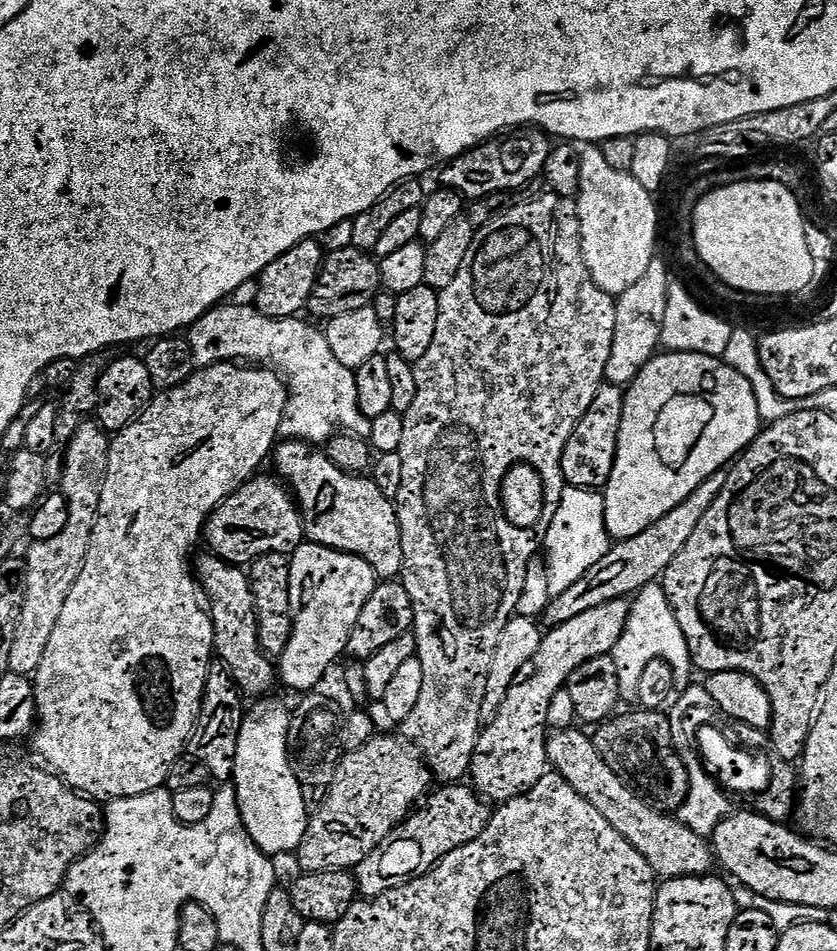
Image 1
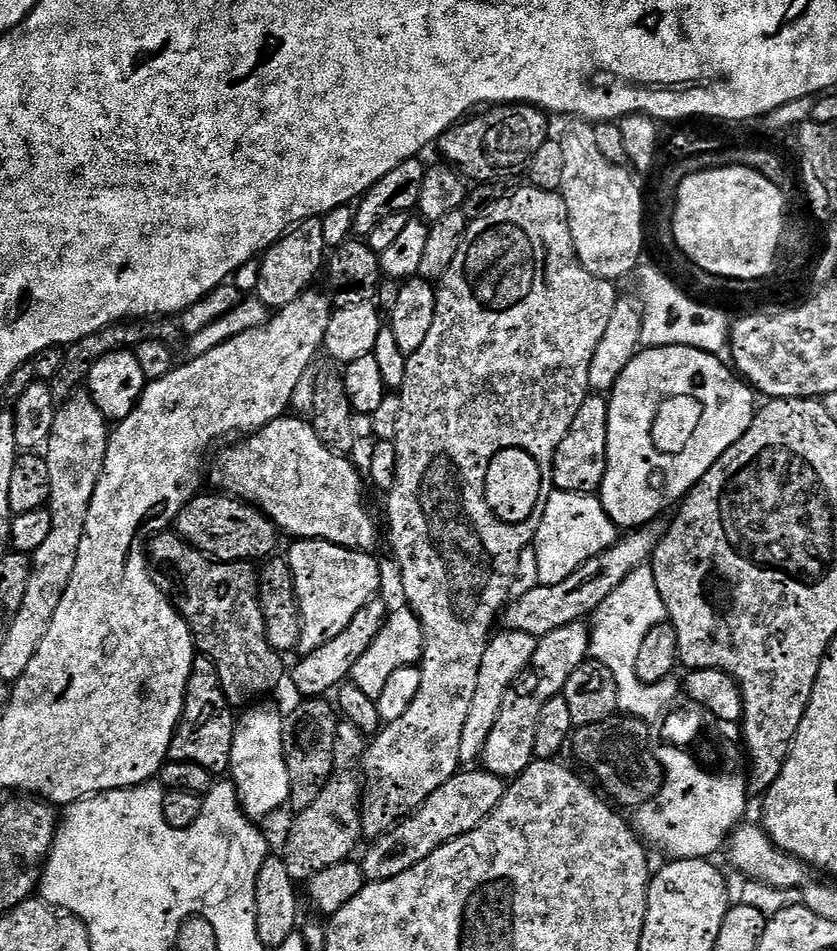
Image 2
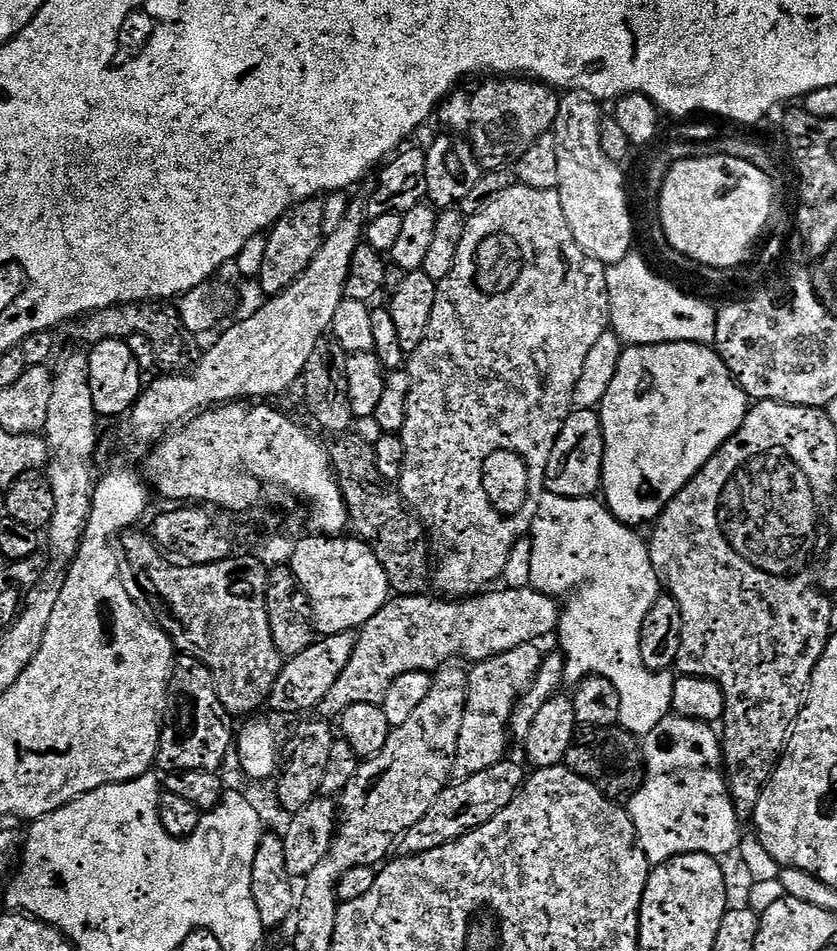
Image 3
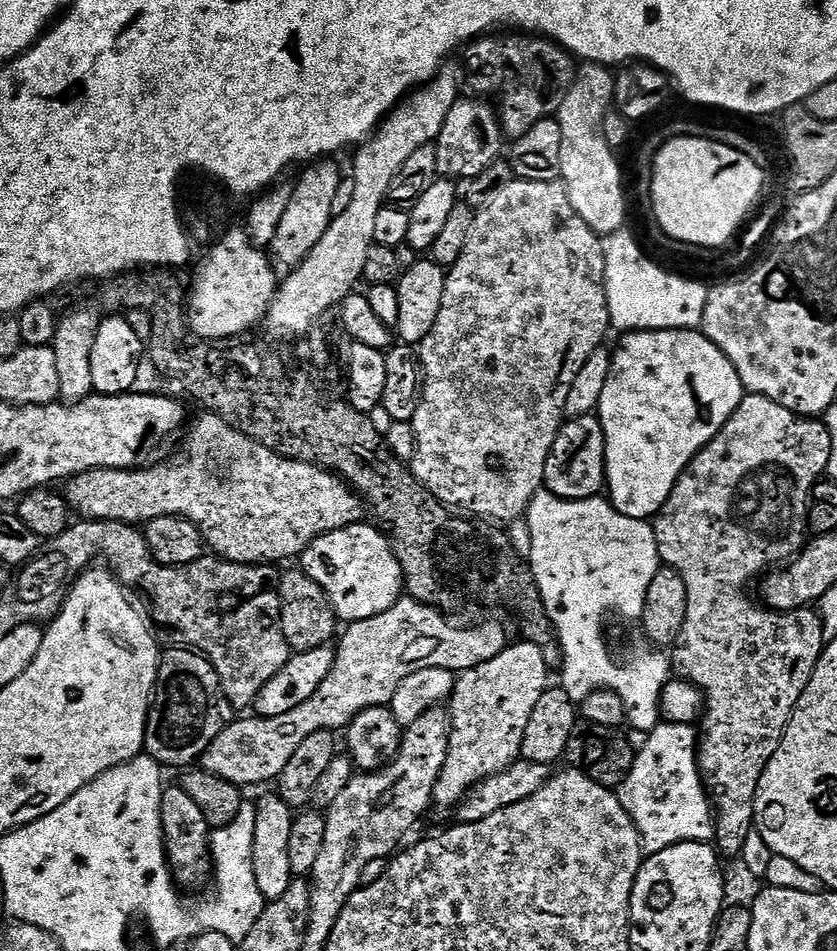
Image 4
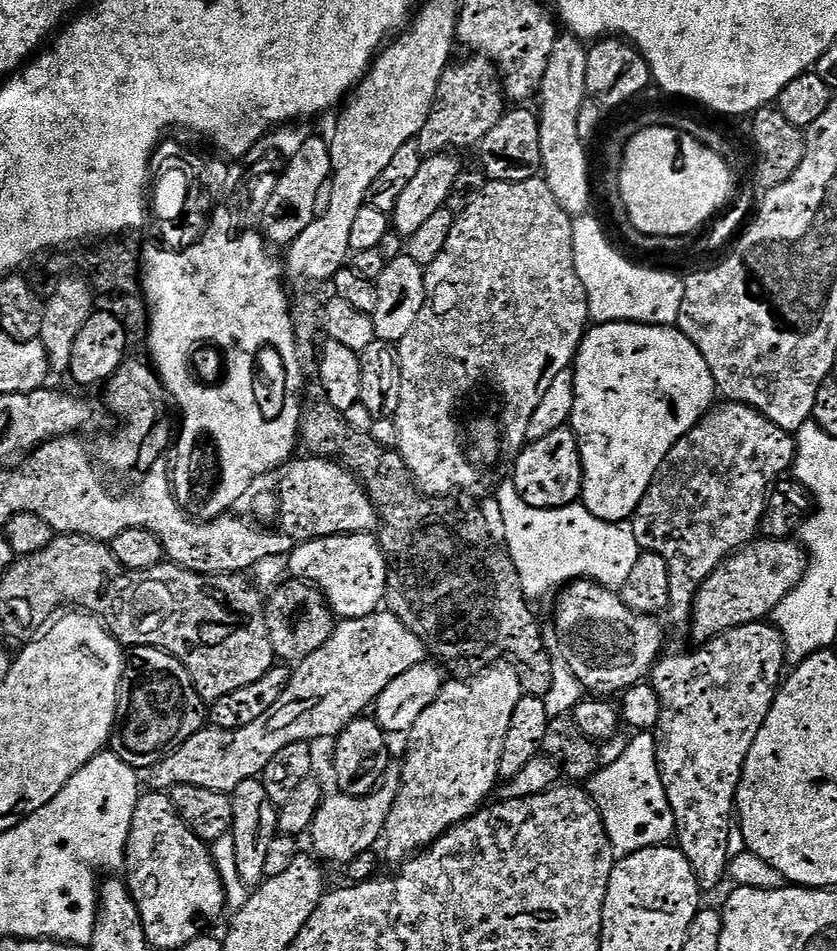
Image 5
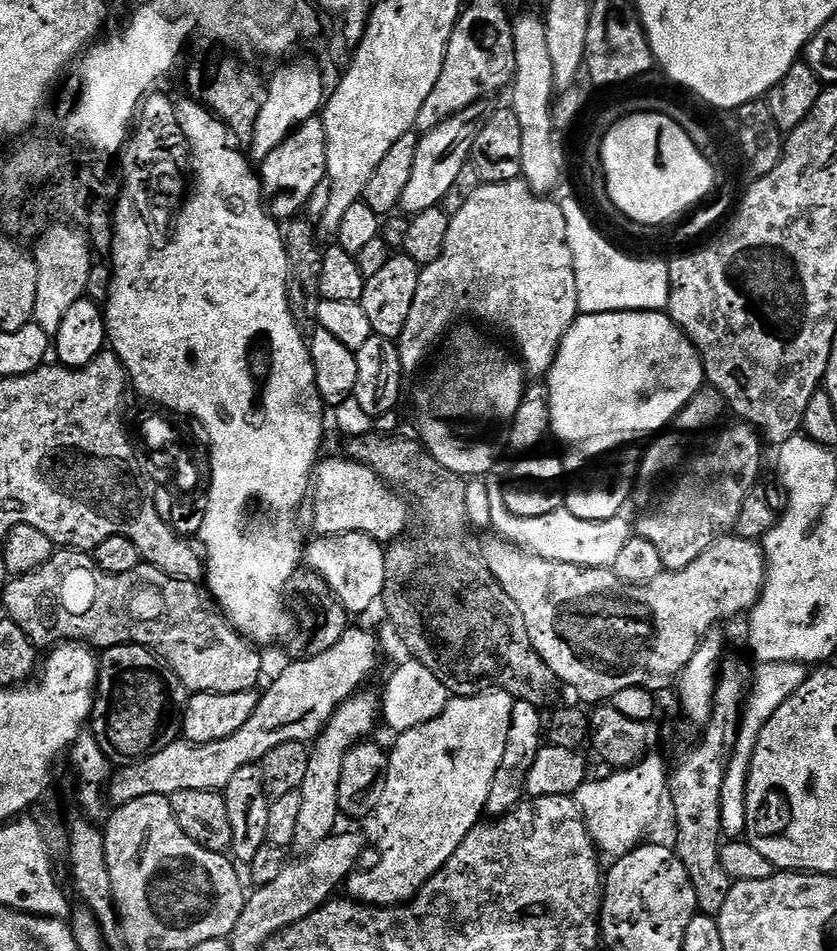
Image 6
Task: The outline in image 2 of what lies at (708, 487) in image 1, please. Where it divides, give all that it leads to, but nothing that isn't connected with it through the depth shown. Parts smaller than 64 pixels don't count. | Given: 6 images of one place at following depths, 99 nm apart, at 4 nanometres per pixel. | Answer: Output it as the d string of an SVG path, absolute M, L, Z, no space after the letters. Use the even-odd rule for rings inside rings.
M653 522L644 525L643 528L633 531L619 542L607 548L593 560L588 560L577 572L570 574L558 586L535 586L529 592L524 592L520 597L517 595L505 607L502 613L502 624L505 624L507 631L521 636L542 637L558 630L567 624L574 624L591 617L597 608L618 590L618 586L634 570L645 567L652 559L652 553L660 545L666 531L665 525L660 522Z

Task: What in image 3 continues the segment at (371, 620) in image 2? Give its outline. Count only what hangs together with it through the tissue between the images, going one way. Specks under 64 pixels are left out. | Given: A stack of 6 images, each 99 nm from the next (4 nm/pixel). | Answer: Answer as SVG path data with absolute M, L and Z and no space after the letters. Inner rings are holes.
M339 632L333 636L320 636L306 650L302 650L302 654L291 657L281 667L278 678L272 687L270 697L270 708L276 712L304 712L300 714L308 714L313 710L319 709L320 704L326 698L326 694L330 694L330 686L334 686L334 682L338 682L338 674L342 674L342 670L346 670L346 662L350 662L350 654L354 654L354 646L356 645L357 633Z

